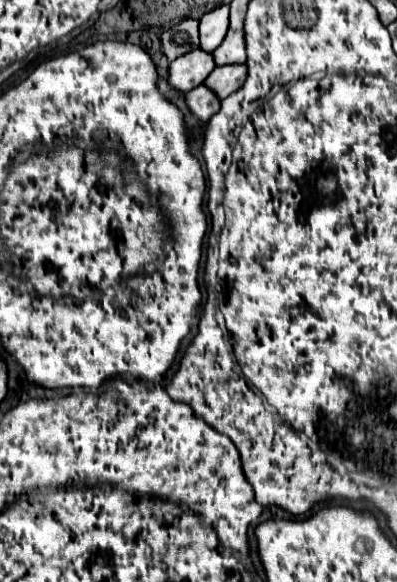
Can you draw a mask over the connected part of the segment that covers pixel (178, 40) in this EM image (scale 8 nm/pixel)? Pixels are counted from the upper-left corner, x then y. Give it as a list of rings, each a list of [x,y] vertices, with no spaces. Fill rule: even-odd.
[[[185,19],[171,29],[163,31],[159,35],[161,39],[161,51],[169,61],[175,61],[179,55],[185,55],[193,49],[199,49],[199,21],[197,19]]]

